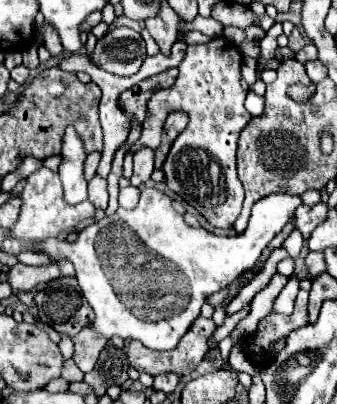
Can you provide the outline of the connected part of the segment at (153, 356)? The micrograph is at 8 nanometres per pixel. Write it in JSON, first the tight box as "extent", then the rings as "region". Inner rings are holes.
{"extent":[128,317,216,375],"region":[[[198,317],[192,323],[192,329],[180,339],[176,349],[170,351],[152,351],[146,349],[140,341],[128,343],[128,361],[138,371],[146,371],[150,375],[158,373],[178,373],[188,375],[196,369],[196,365],[208,353],[208,337],[216,331],[216,323],[206,317]]]}

